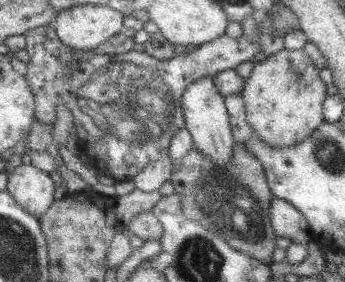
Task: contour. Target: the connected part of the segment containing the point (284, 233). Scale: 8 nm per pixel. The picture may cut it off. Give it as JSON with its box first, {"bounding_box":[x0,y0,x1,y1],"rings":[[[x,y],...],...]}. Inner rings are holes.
{"bounding_box":[271,197,313,244],"rings":[[[274,197],[271,219],[279,236],[289,238],[294,243],[307,244],[307,242],[312,241],[313,234],[305,214],[287,200]]]}

